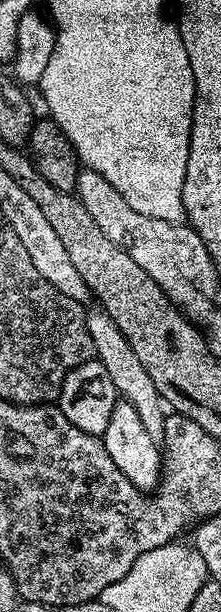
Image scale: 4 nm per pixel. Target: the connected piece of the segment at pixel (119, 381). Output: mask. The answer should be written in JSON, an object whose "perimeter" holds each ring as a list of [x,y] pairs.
{"perimeter":[[[93,308],[87,311],[87,315],[88,331],[94,340],[96,358],[104,365],[106,372],[110,372],[110,380],[114,380],[117,395],[125,402],[132,402],[134,408],[138,408],[138,416],[142,416],[142,424],[145,425],[146,432],[150,432],[153,436],[163,435],[166,406],[158,388],[154,388],[154,380],[150,380],[150,372],[142,368],[142,360],[134,356],[134,348],[130,348],[126,336],[122,336],[122,332],[116,327],[114,320],[110,320],[108,313]]]}

